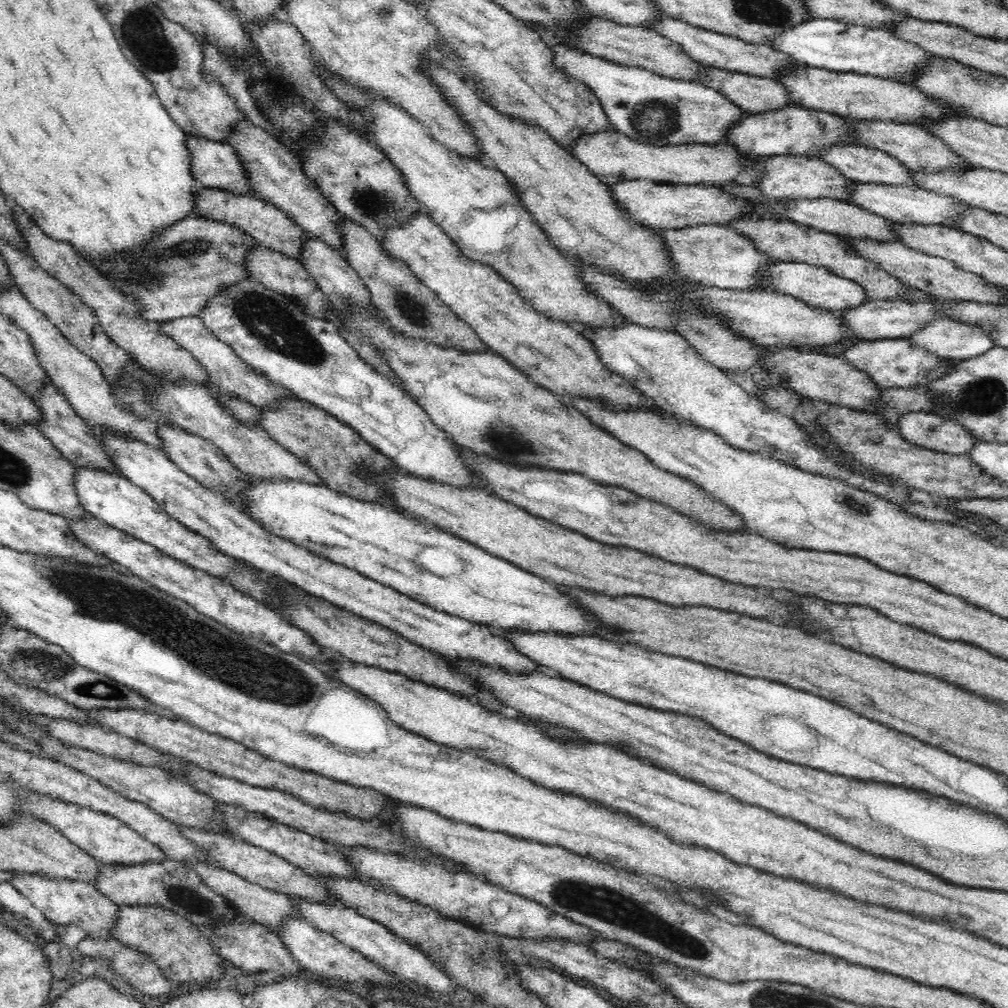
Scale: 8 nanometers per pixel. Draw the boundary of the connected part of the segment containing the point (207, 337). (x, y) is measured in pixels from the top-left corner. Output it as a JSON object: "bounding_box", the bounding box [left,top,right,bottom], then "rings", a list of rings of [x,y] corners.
{"bounding_box":[158,316,293,408],"rings":[[[182,316],[182,318],[172,318],[162,320],[158,323],[158,331],[164,333],[166,337],[176,341],[180,347],[192,353],[192,357],[206,369],[208,378],[203,384],[208,383],[208,390],[215,394],[224,393],[236,397],[236,399],[246,400],[255,407],[269,406],[274,408],[276,396],[293,396],[292,391],[288,388],[276,387],[268,381],[268,377],[258,369],[252,369],[246,362],[242,361],[228,344],[218,340],[218,337],[212,335],[210,330],[206,329],[200,321],[200,317]]]}

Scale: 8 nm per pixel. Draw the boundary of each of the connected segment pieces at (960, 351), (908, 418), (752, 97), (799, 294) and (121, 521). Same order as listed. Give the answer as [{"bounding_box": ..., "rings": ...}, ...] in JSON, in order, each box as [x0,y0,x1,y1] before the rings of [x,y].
[{"bounding_box":[904,317,994,360],"rings":[[[944,317],[926,322],[922,328],[904,339],[908,339],[916,349],[949,360],[972,358],[994,346],[990,335],[986,335],[978,325],[968,325]]]},{"bounding_box":[897,411,977,455],"rings":[[[926,411],[904,413],[897,425],[906,442],[934,452],[964,455],[977,442],[960,425]]]},{"bounding_box":[690,66,790,113],"rings":[[[701,66],[701,72],[690,82],[722,93],[746,113],[776,110],[780,106],[790,105],[783,87],[769,77]]]},{"bounding_box":[756,261,869,314],"rings":[[[775,261],[758,268],[756,290],[788,295],[810,305],[840,314],[846,308],[860,306],[869,296],[856,282],[832,273],[828,267],[817,267],[801,262]]]},{"bounding_box":[74,466,266,603],"rings":[[[99,466],[74,467],[75,492],[77,493],[80,507],[92,517],[98,518],[105,524],[126,534],[154,546],[163,554],[182,561],[194,568],[204,570],[232,583],[235,588],[246,595],[250,595],[259,603],[266,598],[264,585],[250,575],[248,569],[240,567],[236,559],[221,554],[206,537],[196,531],[188,530],[178,520],[171,518],[146,492],[135,486],[126,477],[118,472],[110,472],[107,468]]]}]

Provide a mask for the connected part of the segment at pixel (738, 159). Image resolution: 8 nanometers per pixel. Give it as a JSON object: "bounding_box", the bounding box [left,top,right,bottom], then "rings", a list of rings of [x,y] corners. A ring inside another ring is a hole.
{"bounding_box":[567,126,756,186],"rings":[[[610,126],[608,130],[598,130],[598,132],[590,132],[590,134],[582,134],[579,138],[567,148],[579,163],[590,169],[590,172],[594,173],[600,181],[604,184],[610,185],[614,182],[620,182],[620,180],[654,180],[658,183],[676,183],[676,184],[724,184],[724,182],[737,182],[738,184],[749,184],[755,186],[754,180],[756,180],[756,165],[754,163],[744,164],[742,155],[737,153],[737,149],[730,144],[720,142],[716,146],[708,146],[699,144],[676,144],[667,145],[662,147],[654,147],[645,143],[632,140],[629,136],[622,134],[618,129]]]}

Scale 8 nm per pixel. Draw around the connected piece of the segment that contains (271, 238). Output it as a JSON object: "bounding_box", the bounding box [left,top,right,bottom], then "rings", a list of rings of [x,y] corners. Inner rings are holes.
{"bounding_box":[192,186,304,259],"rings":[[[201,186],[196,192],[192,211],[194,211],[194,216],[237,226],[238,229],[242,229],[246,234],[253,237],[257,244],[261,244],[265,248],[287,254],[290,258],[296,259],[300,256],[300,246],[302,246],[302,237],[300,236],[304,234],[303,228],[279,208],[254,196],[254,194]]]}

